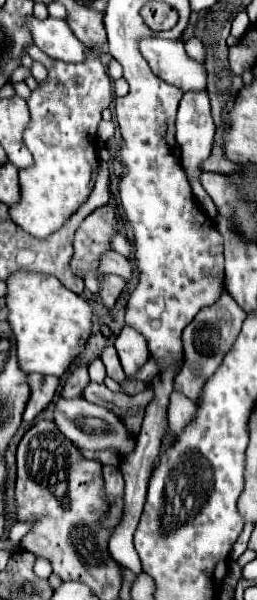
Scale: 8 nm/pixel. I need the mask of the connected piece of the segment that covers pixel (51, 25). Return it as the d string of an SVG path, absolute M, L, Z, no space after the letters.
M29 16L27 28L33 34L35 46L41 48L45 54L63 62L71 62L71 64L83 62L87 46L83 46L75 38L75 34L71 32L65 20L57 20L57 18L39 20L35 16Z

